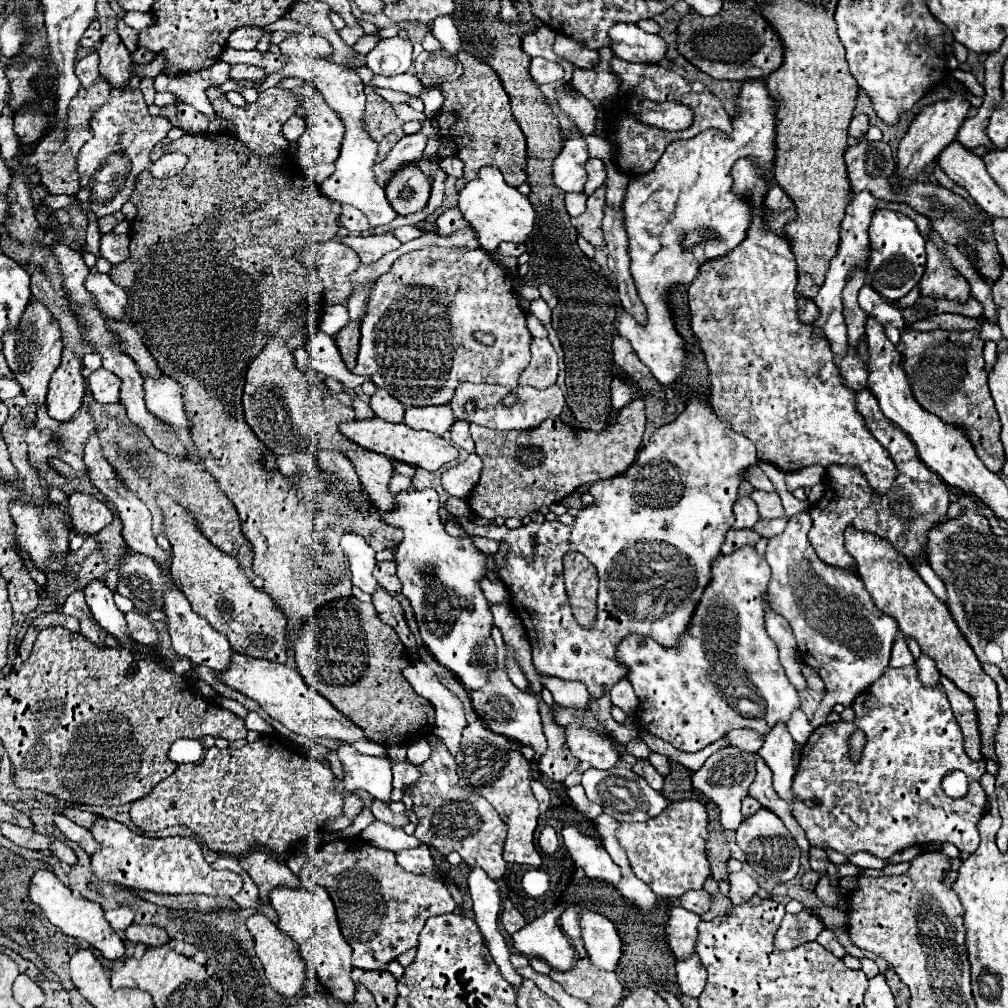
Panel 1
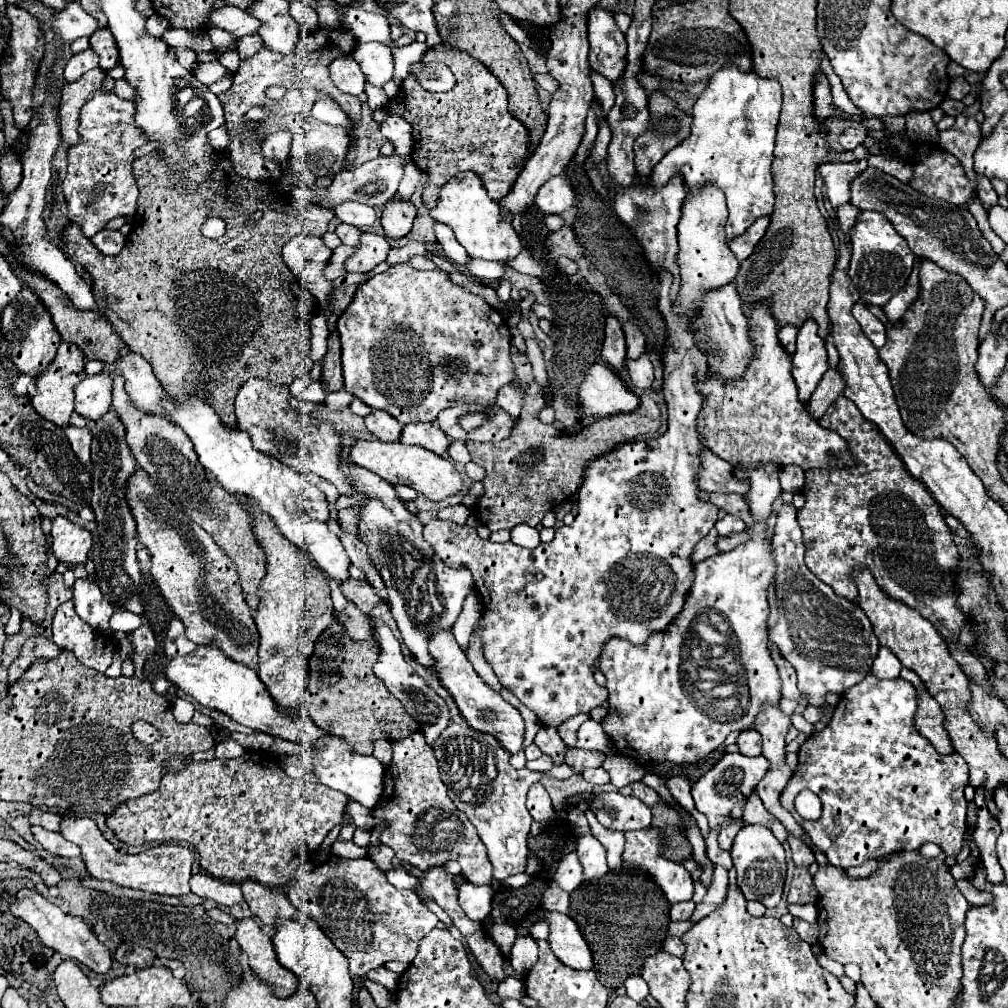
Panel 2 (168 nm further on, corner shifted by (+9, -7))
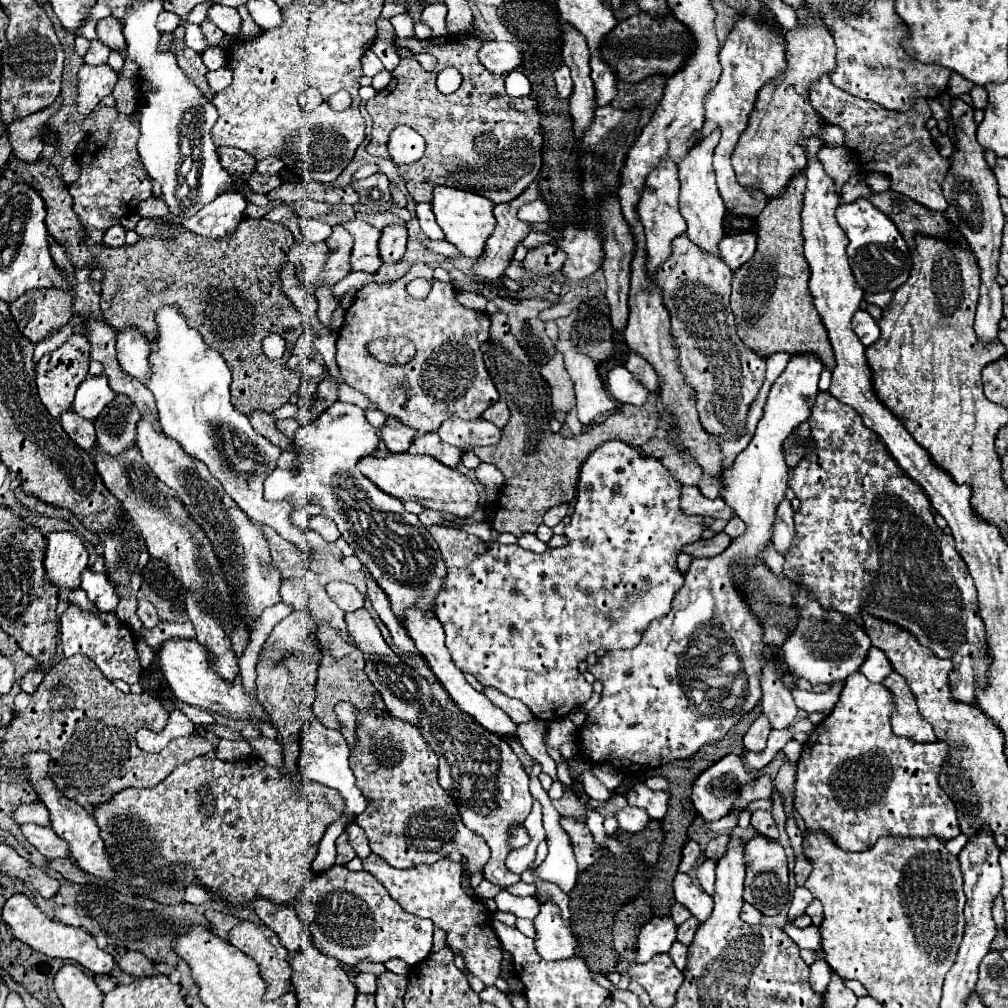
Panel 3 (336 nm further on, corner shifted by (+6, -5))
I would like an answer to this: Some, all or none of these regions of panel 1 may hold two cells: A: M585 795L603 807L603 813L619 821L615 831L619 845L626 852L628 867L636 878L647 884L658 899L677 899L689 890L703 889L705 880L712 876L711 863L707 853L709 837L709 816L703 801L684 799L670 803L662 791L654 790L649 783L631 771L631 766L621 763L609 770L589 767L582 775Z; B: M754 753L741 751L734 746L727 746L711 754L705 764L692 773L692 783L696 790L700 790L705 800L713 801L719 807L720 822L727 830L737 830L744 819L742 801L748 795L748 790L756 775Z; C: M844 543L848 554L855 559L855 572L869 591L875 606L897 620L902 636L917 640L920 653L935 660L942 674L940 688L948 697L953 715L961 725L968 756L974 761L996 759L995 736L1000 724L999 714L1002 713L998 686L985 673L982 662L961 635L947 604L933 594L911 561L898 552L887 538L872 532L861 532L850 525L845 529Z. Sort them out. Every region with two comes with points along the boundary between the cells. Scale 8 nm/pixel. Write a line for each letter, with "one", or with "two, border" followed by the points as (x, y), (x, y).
A: two, border (670, 804), (656, 815), (644, 821), (620, 822)
B: one
C: two, border (942, 676), (948, 677), (972, 698), (978, 720), (980, 751), (984, 759)

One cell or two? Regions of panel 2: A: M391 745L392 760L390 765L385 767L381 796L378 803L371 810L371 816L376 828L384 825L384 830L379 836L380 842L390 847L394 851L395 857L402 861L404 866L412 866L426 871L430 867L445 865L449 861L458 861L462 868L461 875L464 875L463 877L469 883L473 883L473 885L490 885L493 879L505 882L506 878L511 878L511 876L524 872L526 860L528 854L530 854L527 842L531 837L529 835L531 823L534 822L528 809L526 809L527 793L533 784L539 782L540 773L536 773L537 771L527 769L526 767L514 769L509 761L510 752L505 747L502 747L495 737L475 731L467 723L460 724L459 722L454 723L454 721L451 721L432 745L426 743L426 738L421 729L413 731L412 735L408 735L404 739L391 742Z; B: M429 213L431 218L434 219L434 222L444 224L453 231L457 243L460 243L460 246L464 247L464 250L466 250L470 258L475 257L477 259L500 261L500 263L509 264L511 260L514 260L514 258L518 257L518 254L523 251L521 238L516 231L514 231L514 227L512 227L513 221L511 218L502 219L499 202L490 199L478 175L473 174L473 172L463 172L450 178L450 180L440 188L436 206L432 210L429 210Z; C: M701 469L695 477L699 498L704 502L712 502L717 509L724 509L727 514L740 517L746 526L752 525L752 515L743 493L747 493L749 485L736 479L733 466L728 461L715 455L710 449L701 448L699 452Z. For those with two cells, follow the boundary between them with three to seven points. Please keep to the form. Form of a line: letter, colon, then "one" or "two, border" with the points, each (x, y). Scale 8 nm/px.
A: two, border (431, 745), (447, 796), (453, 805), (466, 815), (486, 847), (493, 878)
B: one
C: two, border (701, 492), (735, 492), (742, 495)

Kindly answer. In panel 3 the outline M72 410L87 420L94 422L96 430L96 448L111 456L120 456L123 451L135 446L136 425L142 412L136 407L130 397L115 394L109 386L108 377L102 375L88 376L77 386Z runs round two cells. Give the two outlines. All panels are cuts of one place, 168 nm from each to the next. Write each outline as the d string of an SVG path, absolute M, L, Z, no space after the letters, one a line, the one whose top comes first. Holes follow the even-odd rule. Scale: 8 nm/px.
M104 374L88 376L77 386L72 410L81 417L94 421L115 397L115 392L109 386L108 377Z
M116 394L94 419L96 448L111 456L120 456L123 451L135 446L136 425L142 412L130 397Z

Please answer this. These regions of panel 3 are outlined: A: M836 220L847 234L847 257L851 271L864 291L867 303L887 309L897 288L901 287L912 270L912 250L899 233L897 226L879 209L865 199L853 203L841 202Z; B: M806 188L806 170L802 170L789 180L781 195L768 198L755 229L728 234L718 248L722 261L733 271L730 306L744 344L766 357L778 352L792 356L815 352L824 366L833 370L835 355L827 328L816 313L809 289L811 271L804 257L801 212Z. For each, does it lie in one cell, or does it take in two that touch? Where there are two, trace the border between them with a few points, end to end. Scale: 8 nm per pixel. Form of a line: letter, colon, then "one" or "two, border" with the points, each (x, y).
A: two, border (893, 291), (885, 290), (864, 294)
B: two, border (755, 229), (756, 245), (754, 252), (733, 272)

